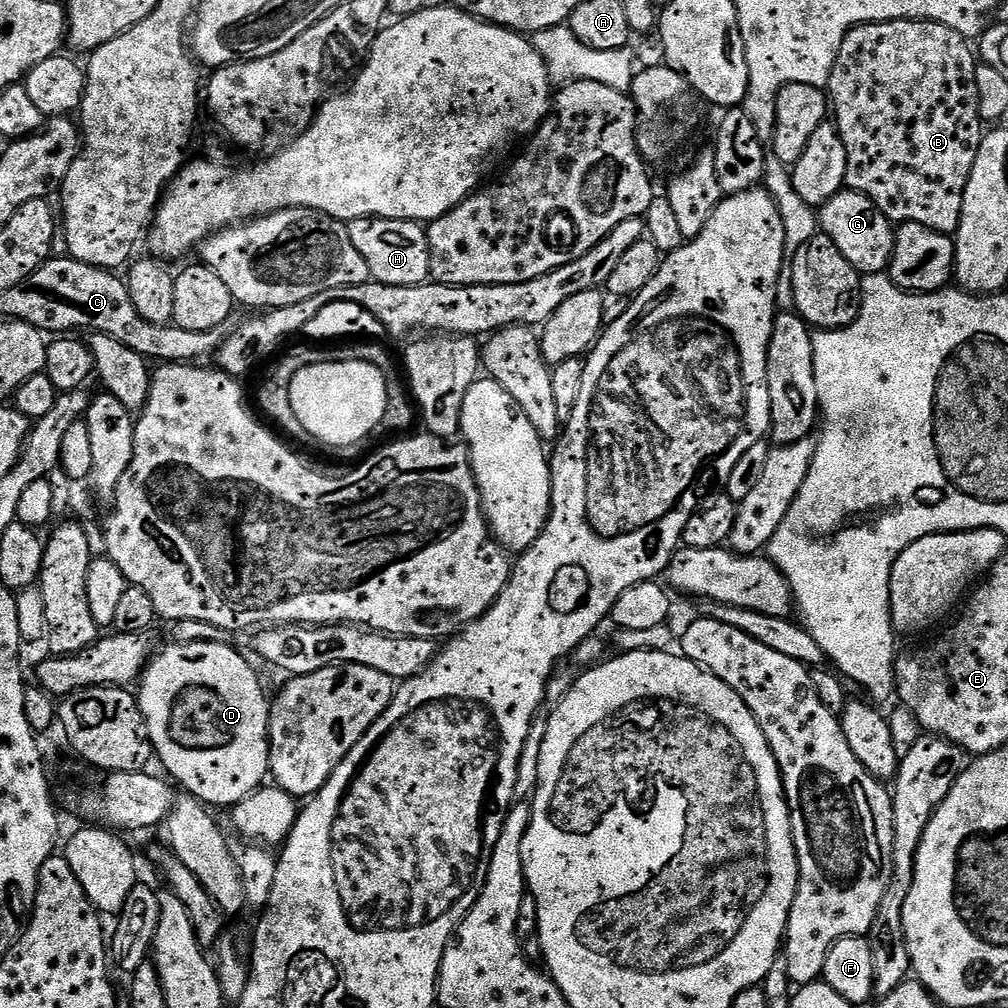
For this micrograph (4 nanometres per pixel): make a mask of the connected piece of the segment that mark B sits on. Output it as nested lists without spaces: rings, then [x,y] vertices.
[[[887,20],[877,24],[857,24],[846,34],[840,47],[838,58],[832,67],[828,79],[827,93],[830,97],[830,108],[834,113],[836,131],[842,138],[842,146],[846,146],[846,178],[845,185],[851,191],[861,192],[887,220],[893,225],[918,222],[922,226],[930,226],[930,230],[954,234],[962,218],[962,202],[966,194],[966,182],[970,182],[970,170],[974,170],[974,158],[978,158],[980,143],[986,135],[985,121],[980,119],[978,110],[978,82],[976,81],[977,53],[969,41],[950,26],[942,26],[933,20]]]

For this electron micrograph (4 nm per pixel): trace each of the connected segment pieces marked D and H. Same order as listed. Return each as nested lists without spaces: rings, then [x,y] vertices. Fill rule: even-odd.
[[[212,640],[172,644],[159,652],[160,649],[149,659],[138,681],[140,709],[144,715],[144,725],[148,727],[148,740],[152,743],[155,759],[164,763],[163,771],[173,781],[176,779],[187,795],[197,796],[205,806],[239,804],[265,783],[270,772],[270,700],[269,697],[264,697],[264,688],[260,685],[255,670],[248,665],[248,660],[242,653],[235,652],[228,644],[215,644]]]
[[[377,216],[347,221],[354,250],[366,258],[368,275],[377,284],[414,286],[429,279],[428,233],[414,220],[387,220]]]

